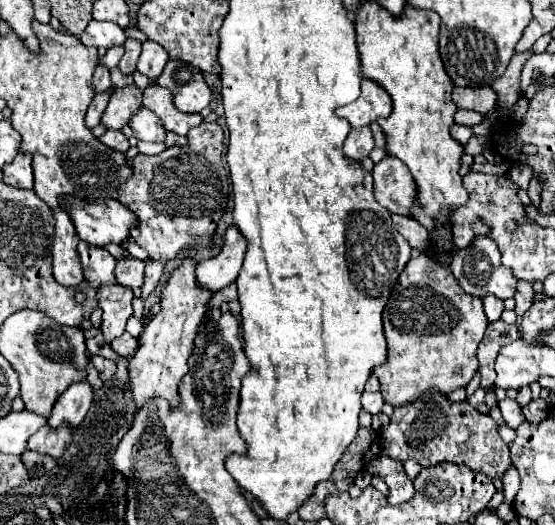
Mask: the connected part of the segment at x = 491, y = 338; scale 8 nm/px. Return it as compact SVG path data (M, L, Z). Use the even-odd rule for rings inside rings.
M496 321L496 323L490 323L486 327L486 335L478 347L478 361L480 361L480 377L482 377L482 383L480 387L482 389L490 389L494 379L496 379L496 371L494 371L494 361L496 361L496 355L500 351L500 347L504 347L506 343L512 343L516 341L520 335L518 335L518 327L516 325L508 325L504 321Z

